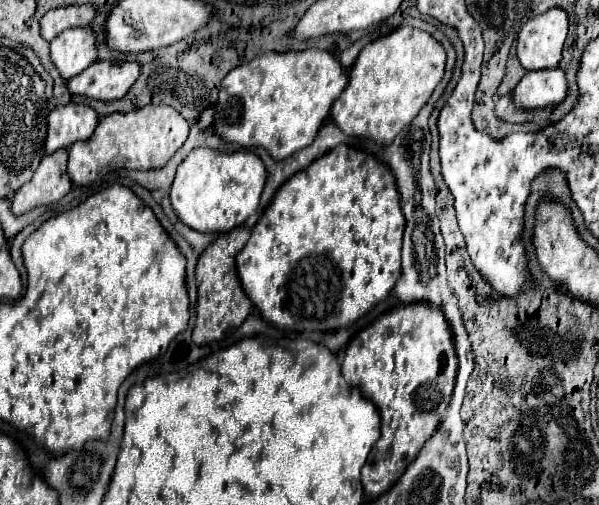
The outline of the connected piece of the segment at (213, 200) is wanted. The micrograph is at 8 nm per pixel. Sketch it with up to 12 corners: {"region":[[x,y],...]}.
{"region":[[201,147],[179,165],[171,205],[201,233],[255,213],[265,165]]}

